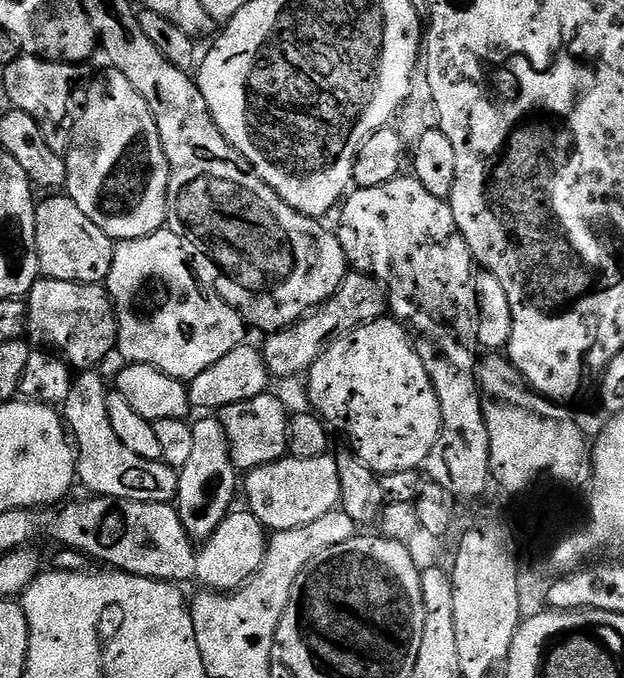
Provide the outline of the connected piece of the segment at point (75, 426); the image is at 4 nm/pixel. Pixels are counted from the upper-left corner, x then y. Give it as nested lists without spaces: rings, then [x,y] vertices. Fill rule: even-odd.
[[[84,370],[72,381],[70,394],[62,405],[62,419],[74,441],[76,454],[76,475],[79,483],[89,488],[89,493],[96,496],[113,496],[119,500],[130,502],[150,502],[151,504],[172,504],[178,494],[178,482],[180,473],[177,469],[164,463],[163,460],[151,460],[150,458],[138,458],[131,450],[122,446],[118,434],[114,434],[114,426],[110,426],[110,412],[108,410],[109,385],[104,385],[104,380],[99,376],[99,371]]]

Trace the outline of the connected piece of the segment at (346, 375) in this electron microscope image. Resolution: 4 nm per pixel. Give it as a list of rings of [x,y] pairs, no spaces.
[[[381,318],[346,334],[306,373],[308,400],[315,415],[321,417],[329,429],[341,432],[349,440],[351,451],[370,470],[380,476],[389,476],[402,470],[417,470],[426,462],[430,450],[440,433],[442,410],[438,406],[438,394],[418,358],[413,337],[407,328],[395,318]]]

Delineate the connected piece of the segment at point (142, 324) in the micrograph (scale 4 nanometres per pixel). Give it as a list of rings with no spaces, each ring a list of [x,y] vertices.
[[[161,230],[133,240],[121,240],[116,244],[114,262],[106,281],[108,297],[116,310],[116,348],[121,361],[142,366],[154,366],[170,378],[185,382],[198,378],[202,370],[214,366],[218,358],[226,358],[230,350],[245,343],[246,321],[234,311],[218,294],[209,299],[200,292],[200,284],[192,273],[190,265],[184,261],[185,249],[181,247],[178,234]]]

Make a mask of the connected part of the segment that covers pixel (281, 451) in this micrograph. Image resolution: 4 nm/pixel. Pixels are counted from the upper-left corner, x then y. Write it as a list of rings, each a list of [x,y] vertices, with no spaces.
[[[271,391],[264,392],[258,398],[250,398],[246,402],[234,402],[234,406],[219,409],[218,419],[222,422],[222,430],[226,430],[226,438],[230,446],[230,458],[234,462],[237,473],[247,474],[258,466],[266,466],[270,462],[278,462],[289,455],[288,421],[290,411]]]

